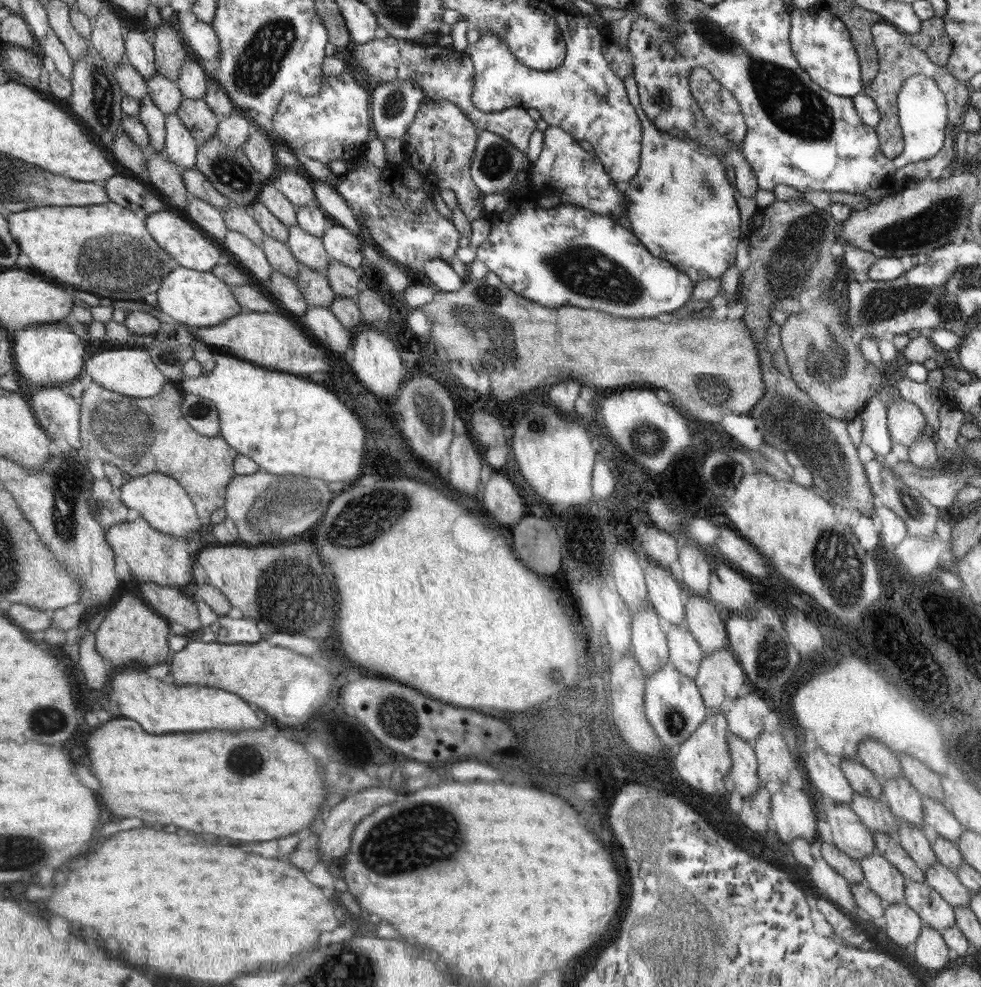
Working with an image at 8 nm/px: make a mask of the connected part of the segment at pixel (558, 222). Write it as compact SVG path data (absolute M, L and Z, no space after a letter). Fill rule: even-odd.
M512 194L510 206L502 212L493 213L490 216L492 226L488 238L480 246L477 246L475 260L485 263L487 270L496 273L501 281L516 294L523 296L526 300L537 302L542 306L556 308L558 306L577 306L578 308L586 308L586 310L600 310L606 314L614 314L618 318L657 318L659 314L664 312L674 313L677 309L681 309L692 298L692 290L696 283L690 280L686 272L682 272L671 262L656 258L642 244L641 239L628 228L620 225L620 222L608 218L606 215L594 214L594 211L586 210L580 206L572 206L572 204L561 204L551 206L545 201L529 200L524 195Z

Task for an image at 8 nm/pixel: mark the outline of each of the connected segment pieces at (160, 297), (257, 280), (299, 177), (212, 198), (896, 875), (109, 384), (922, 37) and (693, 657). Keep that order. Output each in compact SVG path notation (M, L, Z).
M180 266L171 270L161 282L161 288L157 290L157 301L157 308L164 318L198 328L216 326L244 311L234 298L233 286L224 284L211 272Z
M228 229L222 245L236 258L236 264L240 264L244 270L248 270L255 285L260 285L271 277L273 268L268 262L265 252L247 236Z
M298 170L283 171L272 181L272 185L297 208L314 204L316 201L311 182L308 182L302 174L298 173Z
M198 166L183 169L182 178L189 194L201 198L221 212L228 208L229 198L215 189L215 186L199 171Z
M875 851L871 856L861 858L860 863L867 887L873 890L884 904L896 904L905 900L907 879L886 857Z
M107 348L100 354L94 354L90 361L85 362L85 369L90 376L90 380L97 382L100 386L106 387L108 390L134 398L156 396L165 384L176 383L180 390L182 386L180 380L172 381L164 376L154 364L150 354L146 348L131 349L126 348Z
M940 17L923 20L921 29L911 34L911 42L929 55L929 59L937 66L946 66L951 55L951 40L946 34L944 23Z
M672 626L667 635L667 645L669 663L674 665L680 674L695 680L706 654L694 635L686 626Z

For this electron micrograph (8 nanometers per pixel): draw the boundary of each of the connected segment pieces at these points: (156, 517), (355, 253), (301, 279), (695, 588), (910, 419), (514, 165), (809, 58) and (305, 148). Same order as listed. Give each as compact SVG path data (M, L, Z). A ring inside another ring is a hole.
M154 472L127 478L119 487L121 490L120 500L128 507L140 512L140 517L149 522L154 530L170 536L193 536L193 533L205 533L208 535L210 526L202 524L197 514L196 504L190 498L188 491L168 474Z
M334 223L321 236L321 239L326 252L331 256L331 260L337 260L354 270L361 266L364 244L361 243L355 233Z
M301 264L295 278L298 290L303 294L309 306L329 307L337 294L330 288L329 280L323 272L312 270Z
M688 542L679 554L682 565L682 581L696 596L708 596L710 587L710 564L703 547Z
M899 394L895 395L895 401L887 406L887 425L894 442L904 444L907 447L912 446L925 434L925 431L929 430L926 426L924 414L920 411L918 405L904 400Z
M489 131L480 132L472 162L472 177L481 194L506 192L517 172L528 170L530 163L525 152L520 152L506 139Z
M815 7L810 10L794 9L794 54L798 54L801 68L822 89L851 100L864 88L861 60L856 56L857 50L854 50L852 41L845 22L840 22L832 14Z
M350 73L340 76L326 75L321 90L316 95L286 94L274 117L274 134L282 138L301 158L312 158L329 164L333 160L356 158L370 134L368 92Z

